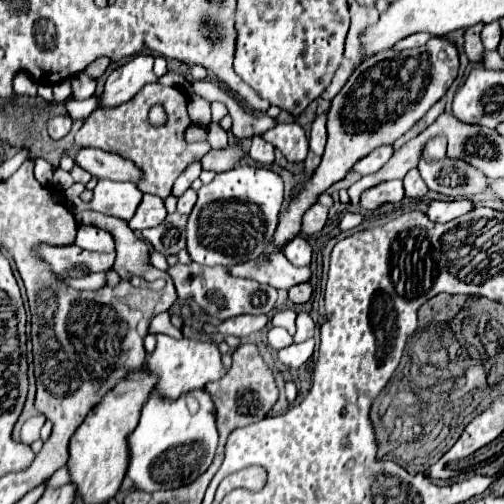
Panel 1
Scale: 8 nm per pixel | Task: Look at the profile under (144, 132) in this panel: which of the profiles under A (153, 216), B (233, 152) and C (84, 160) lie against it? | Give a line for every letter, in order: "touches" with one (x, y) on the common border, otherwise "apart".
A: touches (155, 195)
B: touches (204, 155)
C: touches (117, 155)

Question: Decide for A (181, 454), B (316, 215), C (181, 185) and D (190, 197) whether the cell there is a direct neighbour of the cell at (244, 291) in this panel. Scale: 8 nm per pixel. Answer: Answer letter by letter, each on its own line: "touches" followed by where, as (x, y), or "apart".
A: apart
B: apart
C: apart
D: apart

